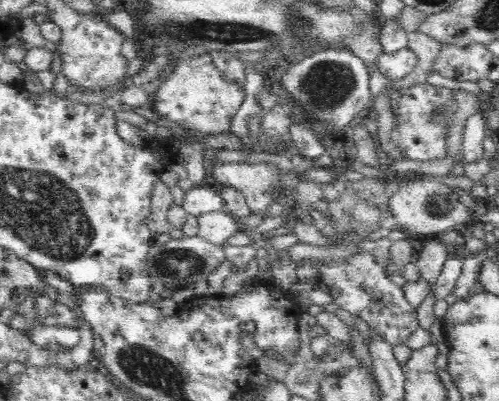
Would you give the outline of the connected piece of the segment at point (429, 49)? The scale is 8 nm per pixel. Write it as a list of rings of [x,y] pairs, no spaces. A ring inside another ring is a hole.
[[[417,31],[407,35],[408,47],[416,54],[417,62],[414,69],[407,76],[393,82],[391,90],[398,91],[425,82],[429,76],[427,72],[433,70],[435,58],[439,56],[440,48],[443,46],[441,42],[437,42],[430,36]]]

